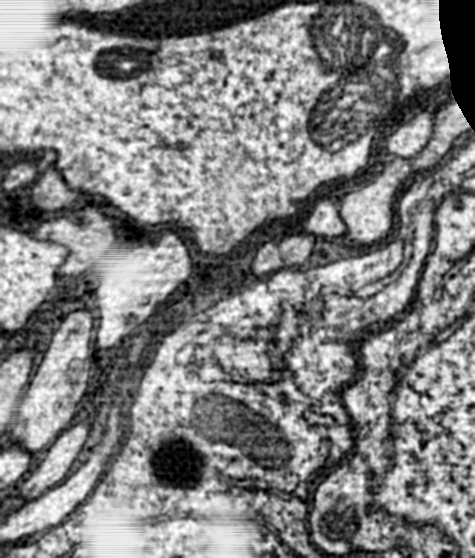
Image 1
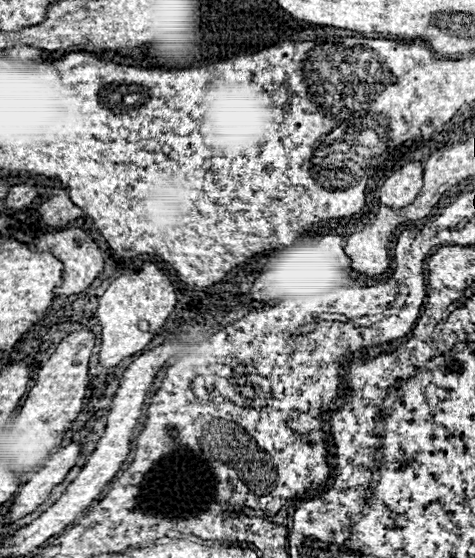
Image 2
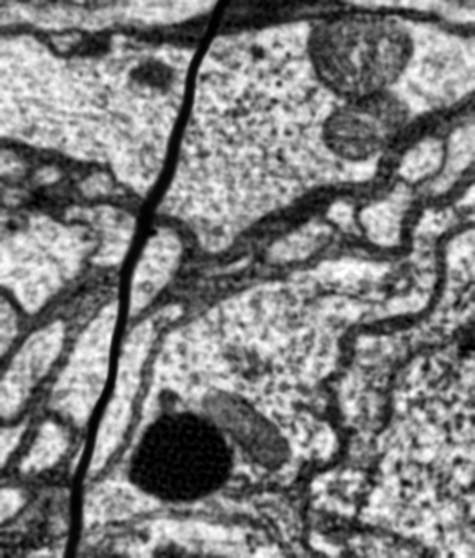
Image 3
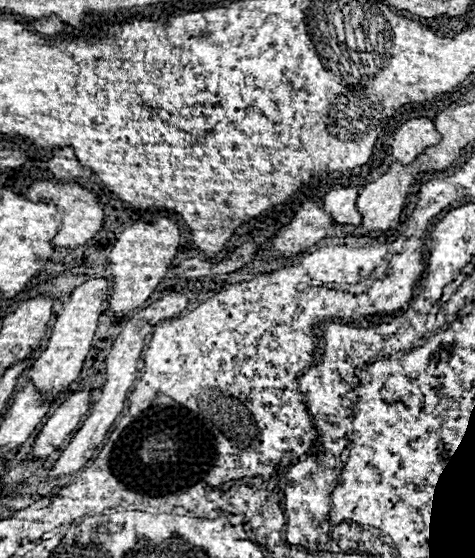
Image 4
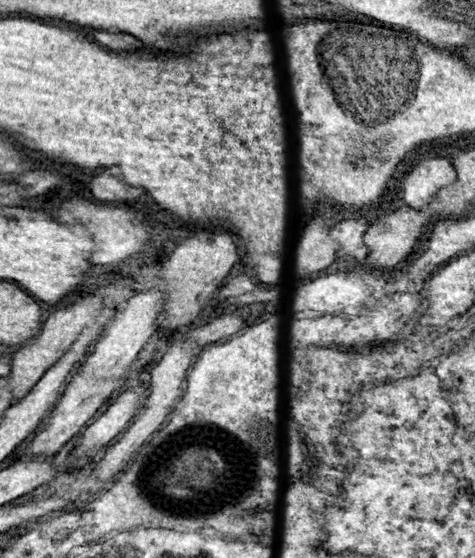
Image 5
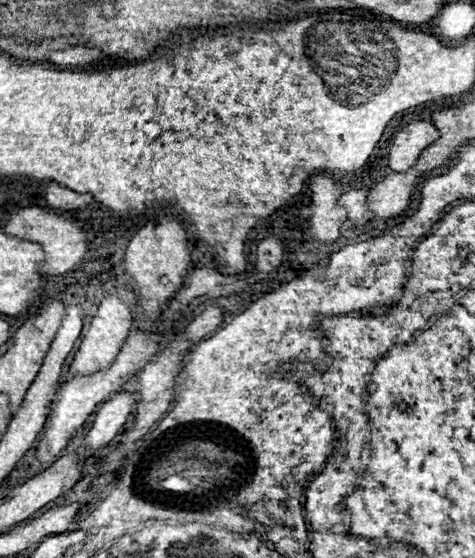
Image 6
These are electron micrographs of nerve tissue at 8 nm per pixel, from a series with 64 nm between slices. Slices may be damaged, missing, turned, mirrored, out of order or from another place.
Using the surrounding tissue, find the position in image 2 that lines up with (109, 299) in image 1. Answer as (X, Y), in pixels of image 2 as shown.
(107, 324)

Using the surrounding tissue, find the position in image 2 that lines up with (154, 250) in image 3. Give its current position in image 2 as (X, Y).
(144, 286)

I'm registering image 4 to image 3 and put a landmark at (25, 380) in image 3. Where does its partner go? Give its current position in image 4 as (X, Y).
(1, 367)

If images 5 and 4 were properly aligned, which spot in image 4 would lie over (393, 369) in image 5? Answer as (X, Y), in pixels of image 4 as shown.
(387, 341)

